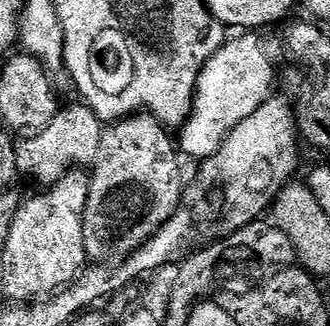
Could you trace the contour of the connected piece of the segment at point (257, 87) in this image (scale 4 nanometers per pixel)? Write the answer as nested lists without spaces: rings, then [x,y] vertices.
[[[242,34],[239,40],[227,39],[198,75],[198,84],[194,88],[194,109],[186,123],[181,125],[182,137],[176,144],[181,155],[195,156],[198,162],[214,155],[218,147],[226,141],[231,130],[244,118],[256,114],[265,100],[271,99],[274,88],[274,60],[270,57],[270,48],[258,34]]]

